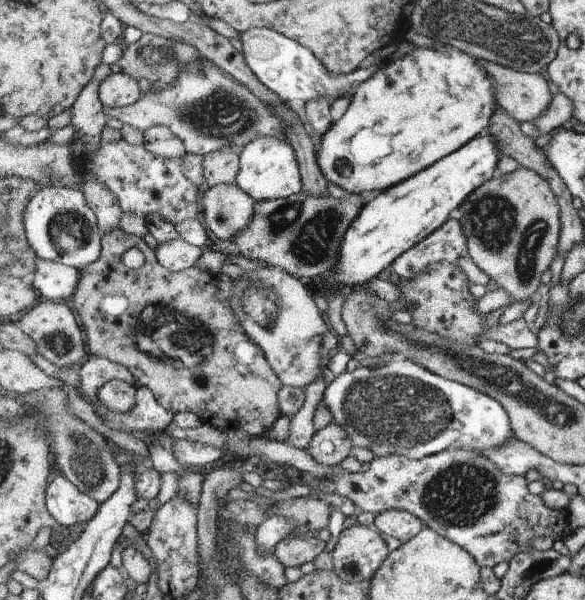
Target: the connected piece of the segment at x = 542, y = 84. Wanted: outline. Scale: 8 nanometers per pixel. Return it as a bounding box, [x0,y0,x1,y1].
[478,59,550,123]

